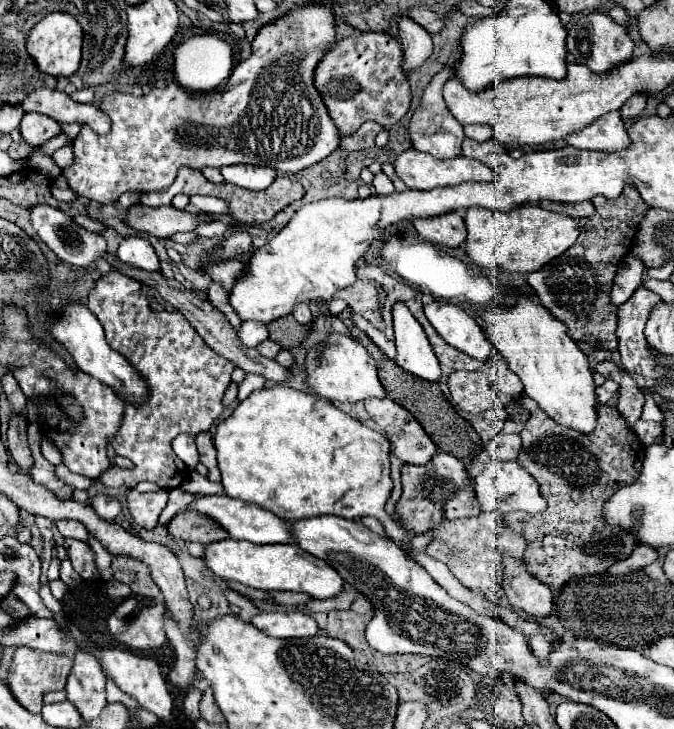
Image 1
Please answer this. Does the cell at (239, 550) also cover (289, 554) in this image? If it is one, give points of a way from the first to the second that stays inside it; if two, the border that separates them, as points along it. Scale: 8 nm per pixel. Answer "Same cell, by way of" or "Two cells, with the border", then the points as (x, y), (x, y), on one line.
Same cell, by way of (251, 562), (280, 556)

